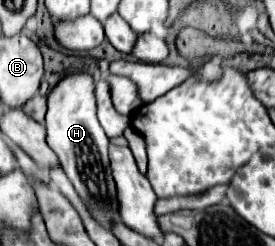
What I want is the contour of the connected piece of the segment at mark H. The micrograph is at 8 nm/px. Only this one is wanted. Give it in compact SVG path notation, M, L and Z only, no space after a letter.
M72 74L56 84L48 94L48 112L46 112L46 142L60 160L62 170L76 188L84 206L92 218L104 226L112 228L118 218L118 190L112 178L112 168L108 160L108 136L104 134L96 118L96 98L94 98L94 80L88 74Z

